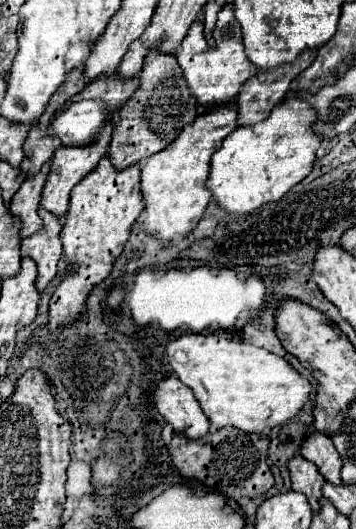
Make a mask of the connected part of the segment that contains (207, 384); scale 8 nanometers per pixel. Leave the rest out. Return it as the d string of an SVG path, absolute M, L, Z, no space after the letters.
M184 334L166 346L166 356L176 376L192 388L214 428L234 426L244 432L264 434L296 418L312 392L310 382L284 358L214 334Z

